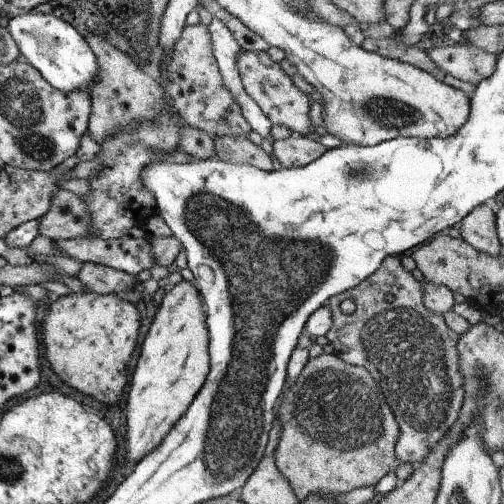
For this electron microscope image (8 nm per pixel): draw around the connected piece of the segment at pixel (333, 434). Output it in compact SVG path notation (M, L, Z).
M323 353L309 358L296 383L283 389L280 408L276 411L282 424L282 436L274 452L275 464L300 501L310 494L345 495L358 488L375 486L398 460L395 446L400 428L378 382L364 367L350 365L334 354Z

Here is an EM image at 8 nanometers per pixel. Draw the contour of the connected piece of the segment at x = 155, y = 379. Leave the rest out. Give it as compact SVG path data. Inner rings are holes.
M192 281L176 283L163 296L150 329L142 342L140 357L126 398L126 460L140 462L150 454L172 426L184 416L210 372L206 312L200 292Z

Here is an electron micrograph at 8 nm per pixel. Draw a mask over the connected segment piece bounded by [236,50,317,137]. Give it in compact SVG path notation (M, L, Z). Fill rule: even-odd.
M240 50L236 60L238 60L238 74L246 94L260 106L260 110L274 126L284 125L303 137L316 132L317 127L311 124L309 115L312 98L294 85L292 78L282 70L280 64L270 59L267 51Z

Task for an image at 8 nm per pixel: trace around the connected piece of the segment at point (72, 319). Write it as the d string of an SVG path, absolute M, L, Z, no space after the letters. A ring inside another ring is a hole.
M72 293L50 304L42 342L52 370L66 384L100 402L116 404L128 384L128 362L138 344L140 325L138 309L117 294Z

